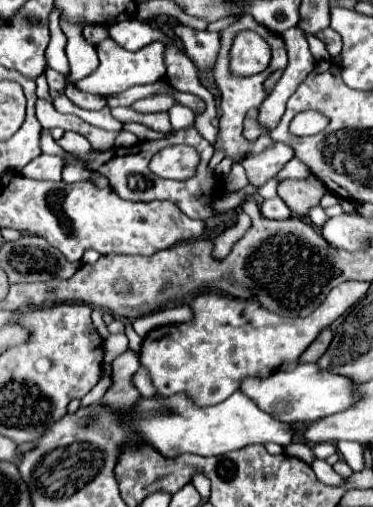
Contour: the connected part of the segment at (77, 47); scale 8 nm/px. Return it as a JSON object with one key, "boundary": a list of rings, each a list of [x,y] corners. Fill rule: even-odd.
{"boundary":[[[60,21],[62,31],[66,33],[67,44],[65,47],[66,56],[70,66],[70,77],[68,81],[76,83],[91,74],[99,65],[98,55],[94,45],[90,45],[84,37],[82,37],[82,29],[84,25],[74,25],[68,21]]]}

